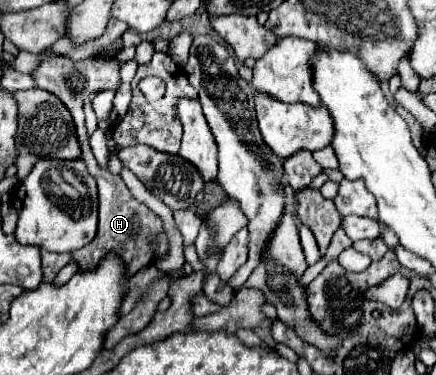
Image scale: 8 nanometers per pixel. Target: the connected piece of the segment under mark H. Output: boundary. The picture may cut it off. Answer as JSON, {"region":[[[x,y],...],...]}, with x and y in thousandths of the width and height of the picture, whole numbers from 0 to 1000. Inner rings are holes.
{"region":[[[186,371],[186,392],[190,392],[190,424],[204,445],[204,461],[218,467],[227,499],[227,616],[204,653],[167,675],[167,691],[181,696],[186,717],[213,717],[222,712],[227,691],[250,669],[278,669],[278,680],[287,680],[287,696],[296,701],[296,733],[310,733],[323,712],[342,707],[342,691],[351,691],[351,669],[342,669],[342,627],[351,627],[351,616],[369,616],[374,595],[342,552],[333,552],[300,520],[300,509],[291,504],[291,493],[273,467],[232,456],[222,445],[222,429],[213,424],[200,371]]]}

